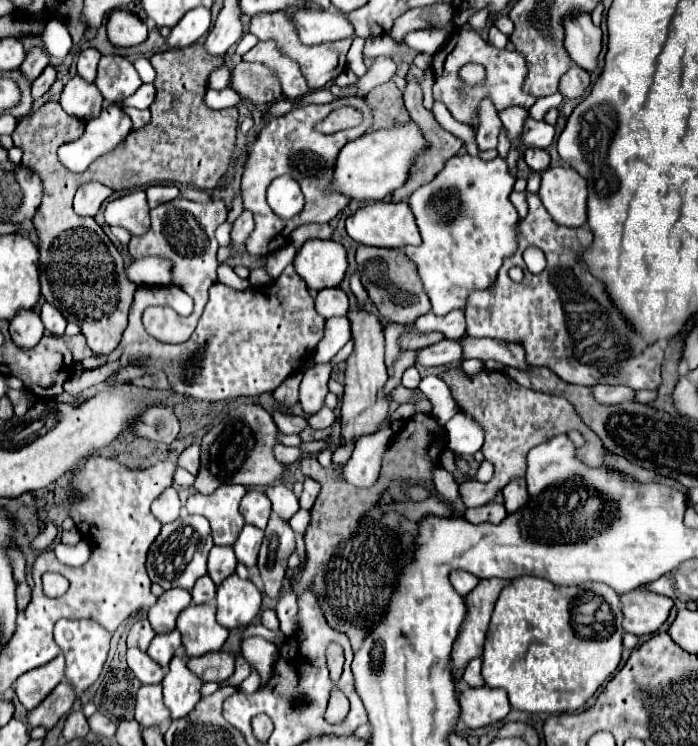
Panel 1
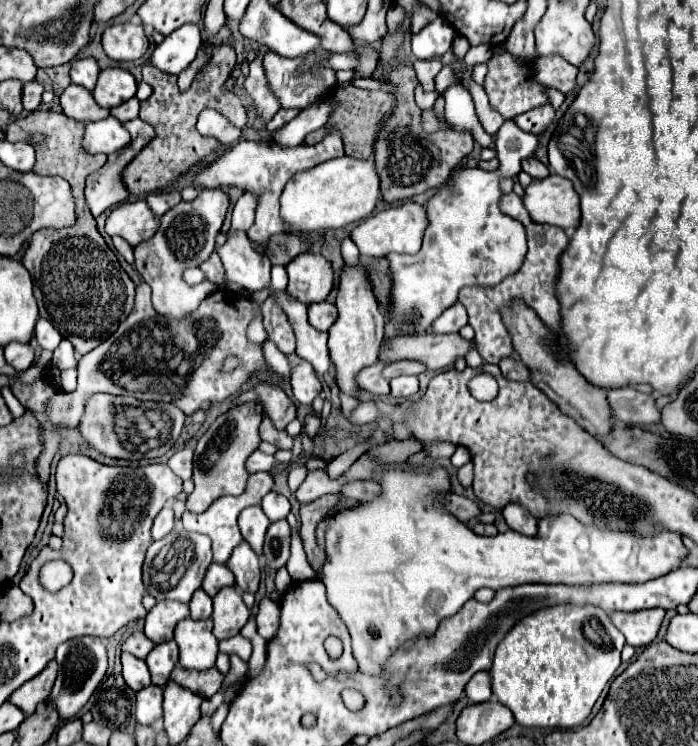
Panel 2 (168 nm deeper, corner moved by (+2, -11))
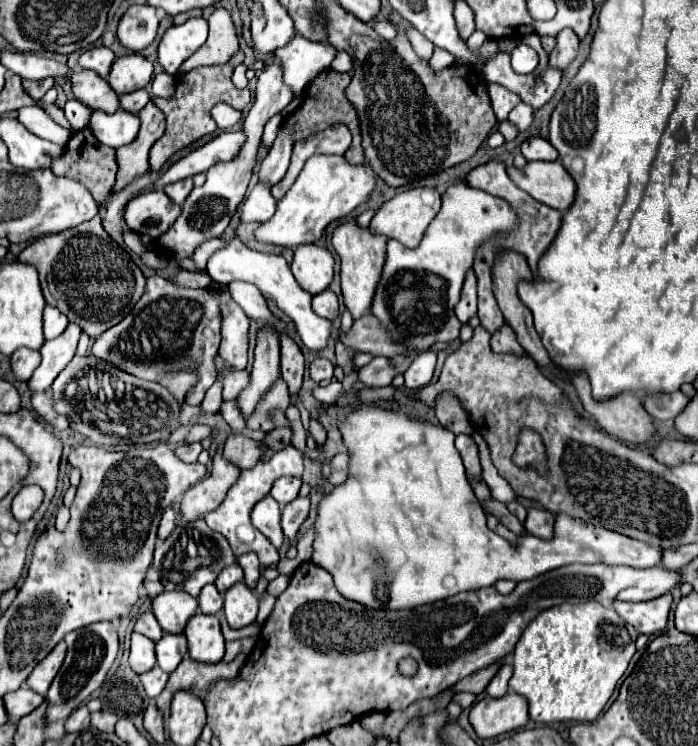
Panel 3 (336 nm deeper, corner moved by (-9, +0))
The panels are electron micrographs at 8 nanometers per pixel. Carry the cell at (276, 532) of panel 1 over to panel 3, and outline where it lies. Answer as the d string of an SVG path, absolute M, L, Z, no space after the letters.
M297 497L295 501L283 507L281 527L283 527L283 535L289 541L297 537L297 531L303 525L303 521L307 519L307 515L309 515L309 497Z

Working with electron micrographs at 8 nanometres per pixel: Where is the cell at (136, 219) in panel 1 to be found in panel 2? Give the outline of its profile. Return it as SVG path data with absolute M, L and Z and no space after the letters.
M146 200L124 202L112 210L106 220L106 232L110 236L122 236L132 246L148 240L158 230L160 220L150 210Z

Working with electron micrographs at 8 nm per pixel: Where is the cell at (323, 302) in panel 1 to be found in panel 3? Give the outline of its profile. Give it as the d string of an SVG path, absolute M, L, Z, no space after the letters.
M325 289L323 293L315 295L313 297L313 311L319 315L319 317L325 317L325 319L335 319L339 315L339 301L337 301L337 295L331 291L331 289Z

